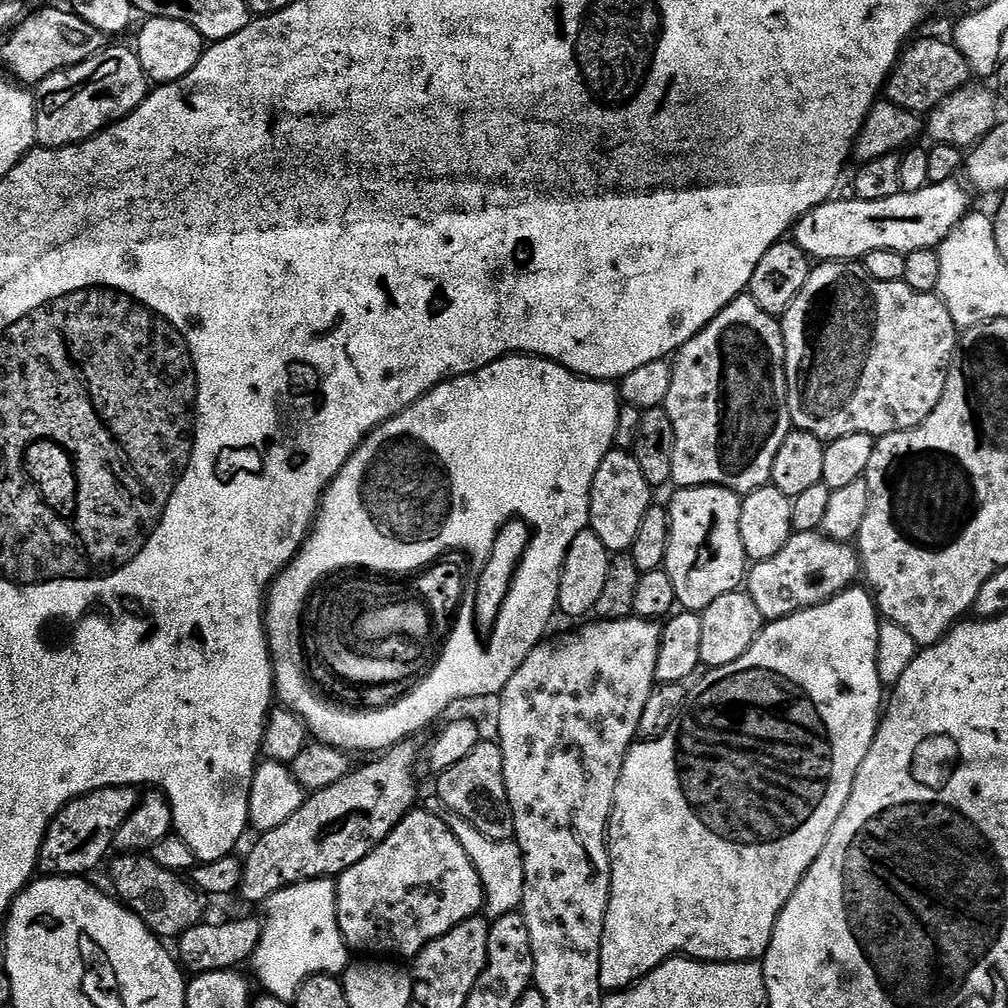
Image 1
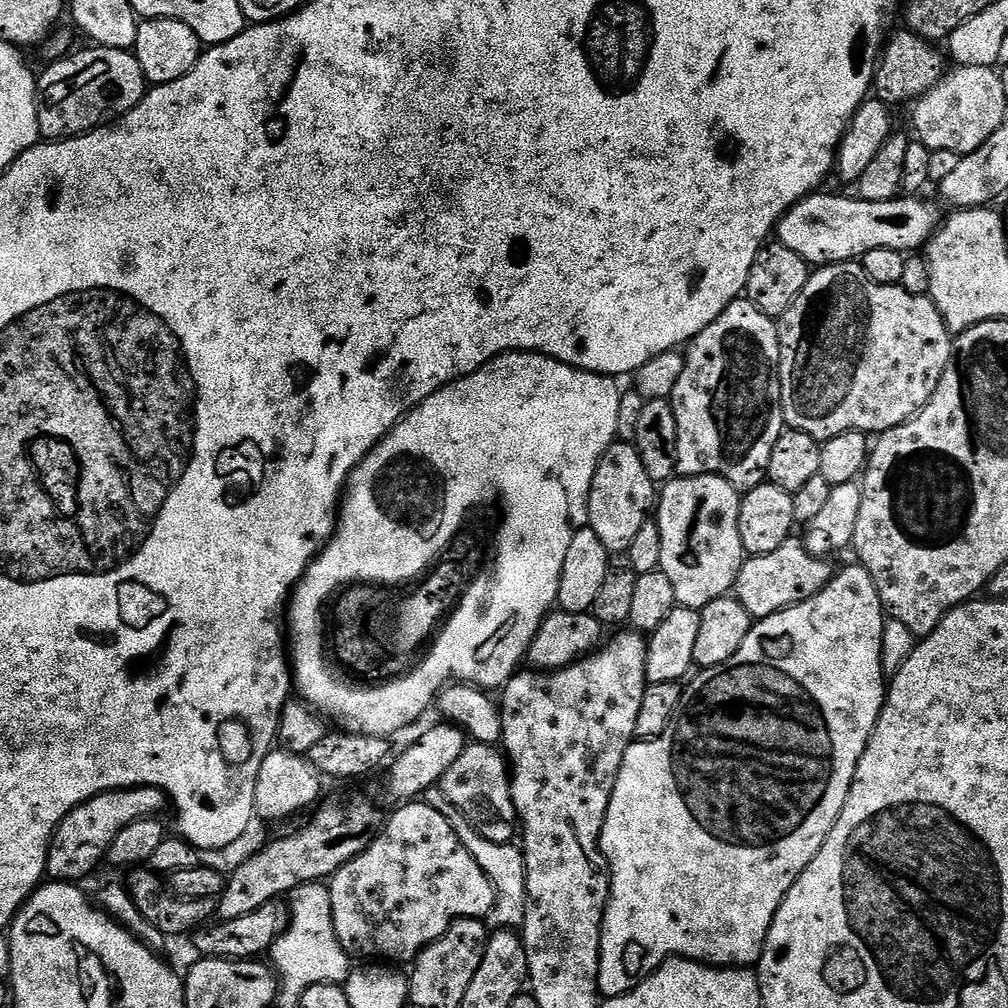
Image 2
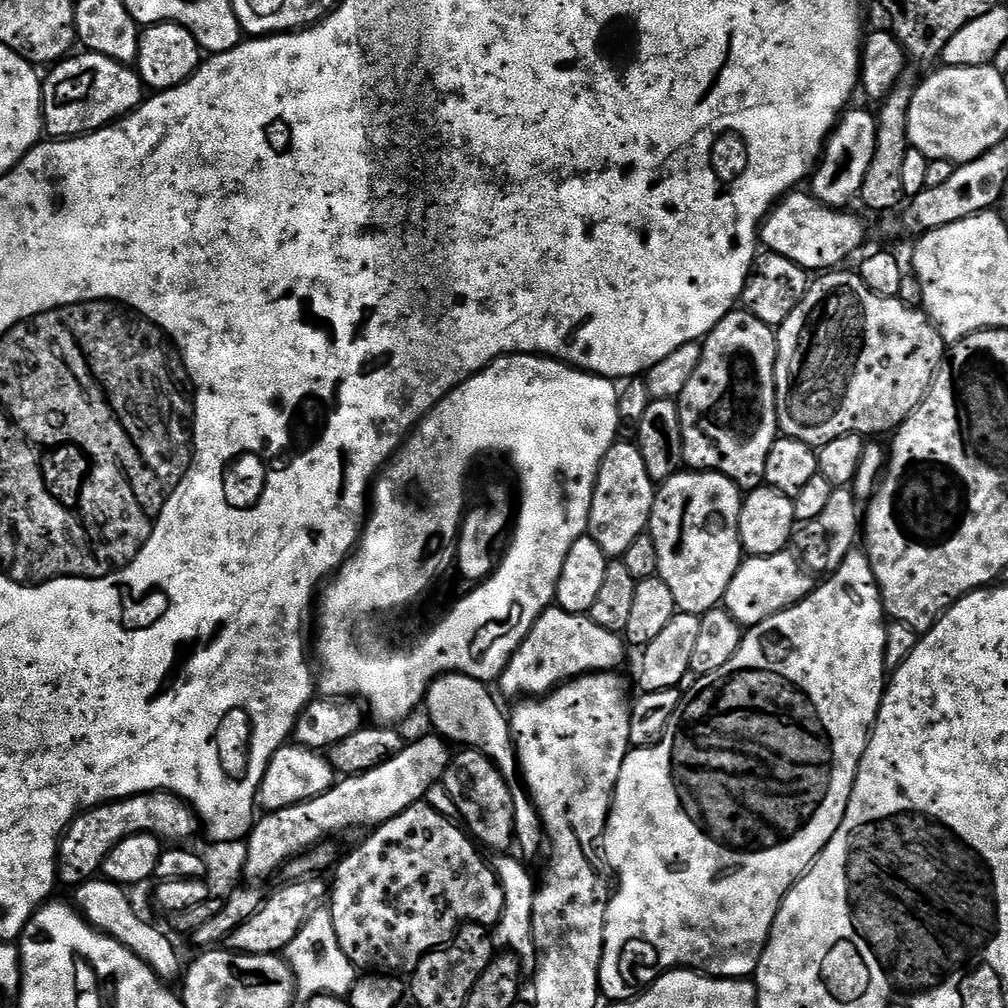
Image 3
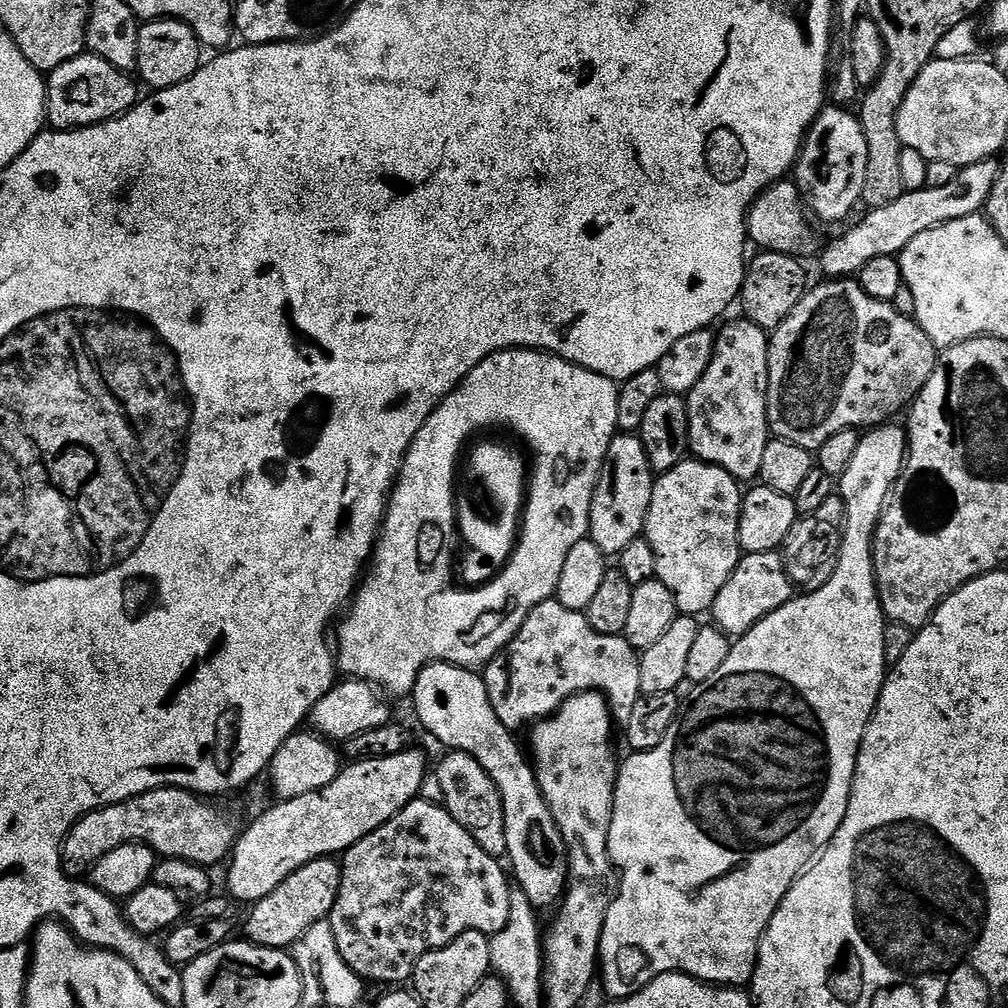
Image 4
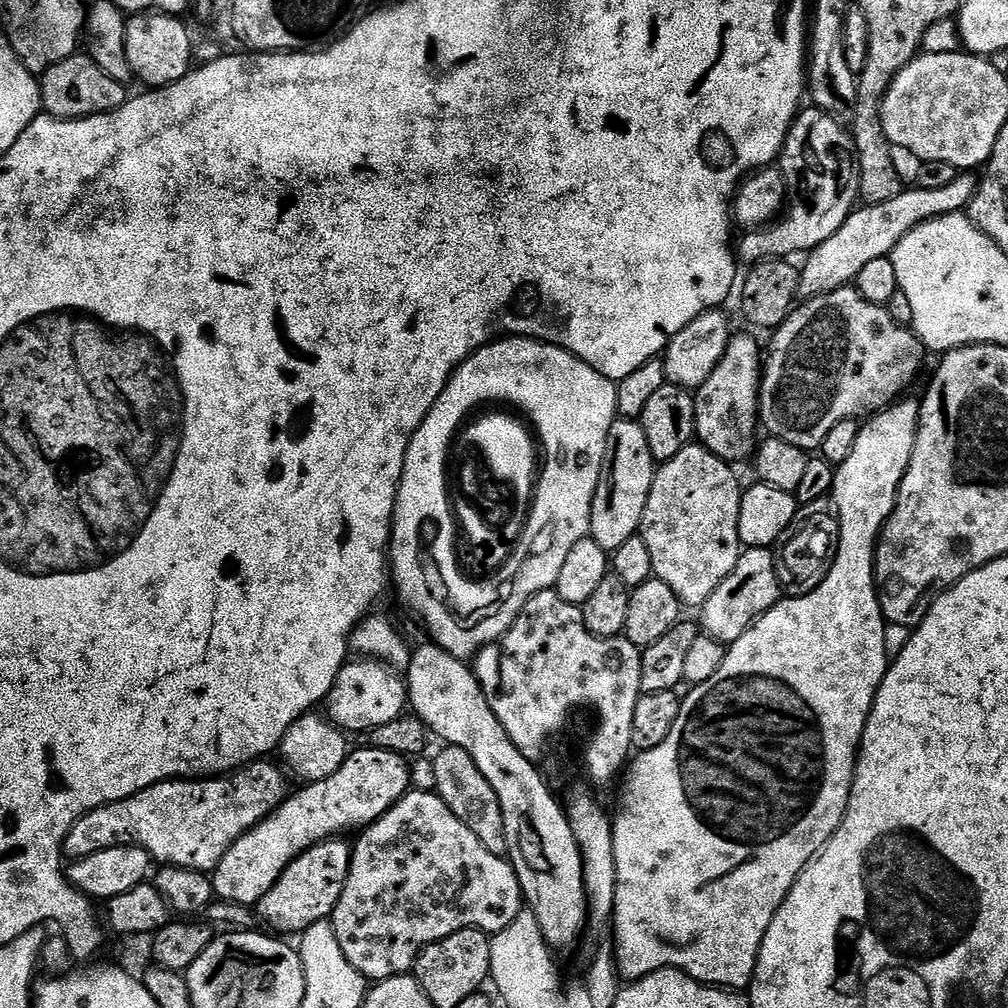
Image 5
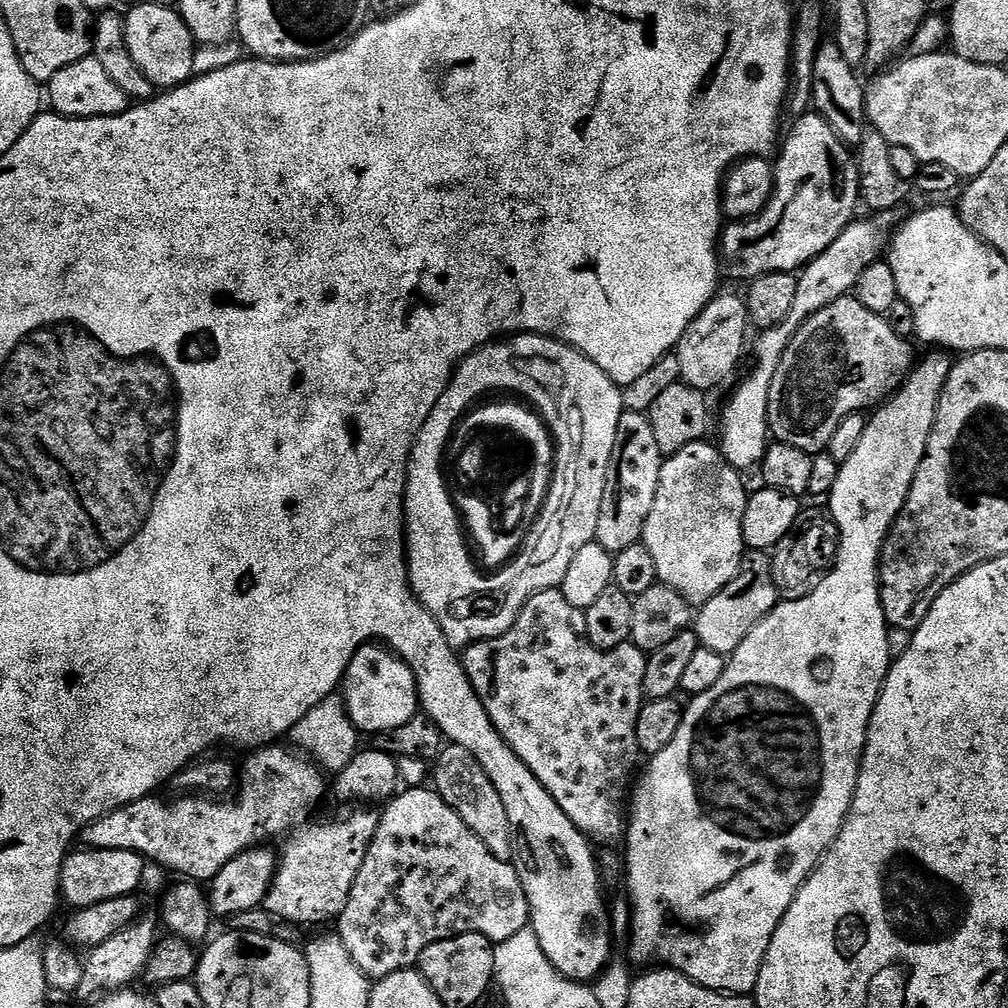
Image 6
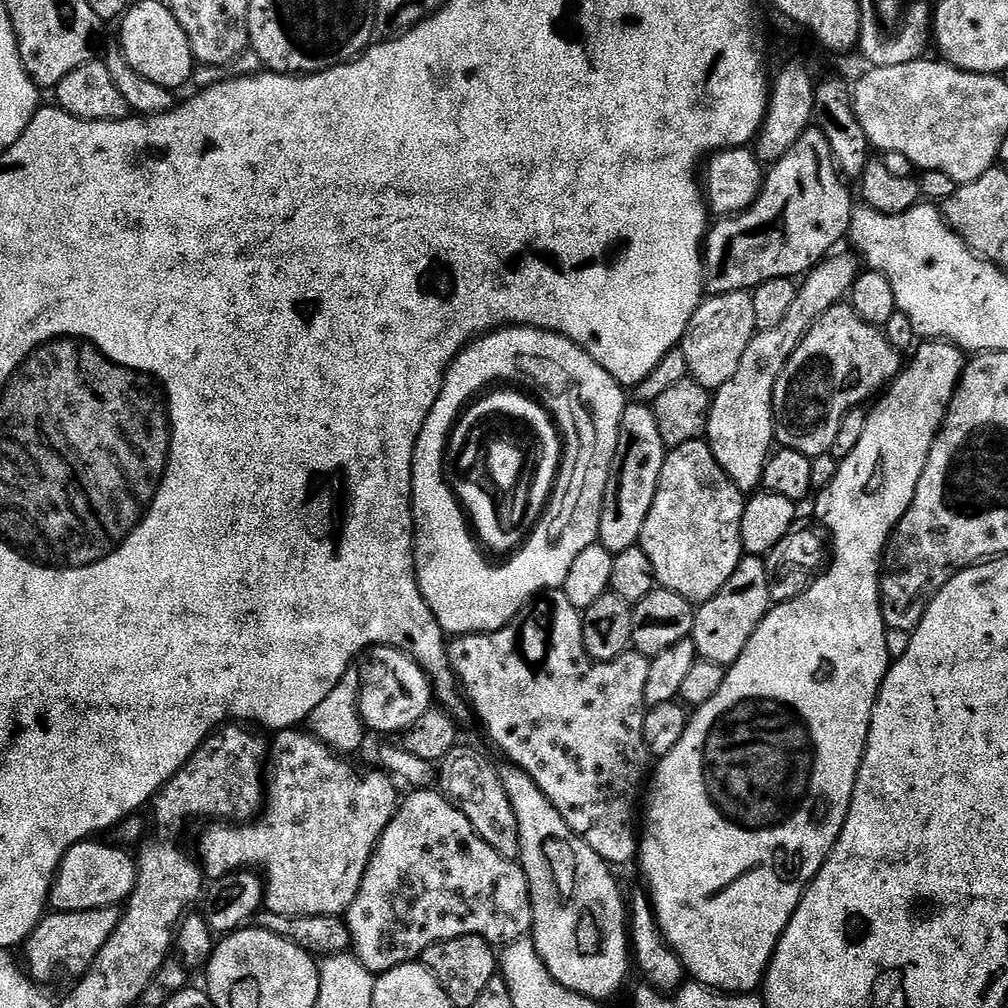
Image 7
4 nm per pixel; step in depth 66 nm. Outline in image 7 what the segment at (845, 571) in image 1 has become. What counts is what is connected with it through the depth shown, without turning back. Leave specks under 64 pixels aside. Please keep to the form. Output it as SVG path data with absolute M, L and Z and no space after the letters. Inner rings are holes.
M745 555L720 593L695 609L696 621L690 639L696 643L697 657L711 664L731 666L742 650L746 650L746 642L750 642L754 630L764 621L773 604L767 563L761 557Z

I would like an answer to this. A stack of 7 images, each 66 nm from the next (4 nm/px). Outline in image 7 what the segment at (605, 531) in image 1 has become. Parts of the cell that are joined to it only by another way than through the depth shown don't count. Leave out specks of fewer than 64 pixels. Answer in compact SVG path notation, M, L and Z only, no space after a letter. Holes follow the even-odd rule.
M629 403L625 407L620 423L620 445L616 447L618 467L602 506L598 543L613 554L625 552L639 545L642 526L654 506L666 455L662 434L658 434L656 415L647 403L637 403Z

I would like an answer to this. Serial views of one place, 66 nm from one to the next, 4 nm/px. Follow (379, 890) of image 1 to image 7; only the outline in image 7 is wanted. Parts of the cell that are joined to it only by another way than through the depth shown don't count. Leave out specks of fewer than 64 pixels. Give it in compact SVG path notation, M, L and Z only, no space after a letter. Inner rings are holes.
M412 790L407 793L409 796L399 801L396 816L386 826L386 830L380 835L380 841L376 844L375 850L372 851L372 857L368 863L366 874L362 878L362 886L354 898L354 902L348 907L346 919L350 938L352 939L351 951L354 953L358 962L366 966L366 970L373 974L389 972L403 964L410 964L419 961L430 946L438 942L450 942L454 938L463 936L480 936L487 940L493 946L503 946L512 944L516 940L523 940L531 933L532 930L532 896L528 892L528 879L524 869L514 860L502 858L494 846L490 846L470 826L466 814L462 814L450 803L445 796L436 790Z

